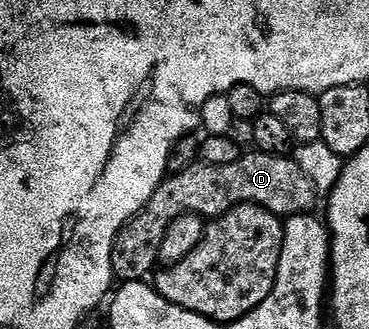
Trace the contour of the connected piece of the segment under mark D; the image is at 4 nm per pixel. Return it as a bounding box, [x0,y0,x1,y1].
[111,151,319,282]

